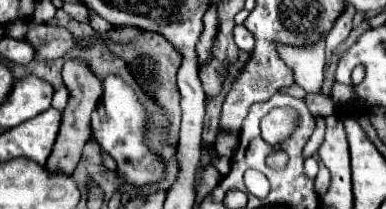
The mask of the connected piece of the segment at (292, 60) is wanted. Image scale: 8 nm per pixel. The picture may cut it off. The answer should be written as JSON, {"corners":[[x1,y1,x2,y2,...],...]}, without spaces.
{"corners":[[324,34,316,44,308,44,306,48,284,46,280,44,280,58,288,64,294,74,294,82,302,86,306,92,318,92,322,86,322,72,326,64,326,36]]}

